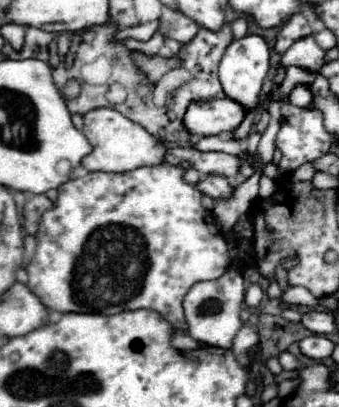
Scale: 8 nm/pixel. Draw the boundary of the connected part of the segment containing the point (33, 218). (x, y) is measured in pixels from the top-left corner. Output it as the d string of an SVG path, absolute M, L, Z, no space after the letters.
M32 195L28 199L28 203L24 205L24 227L26 227L26 233L30 233L30 235L36 233L42 213L48 211L50 207L52 207L52 201L46 195Z

